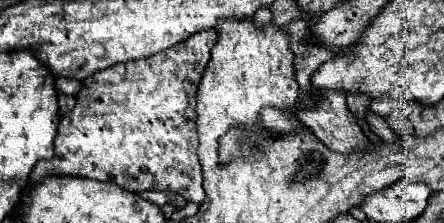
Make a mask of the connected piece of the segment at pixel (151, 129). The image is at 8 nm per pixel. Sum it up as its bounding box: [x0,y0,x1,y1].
[31,31,217,205]

